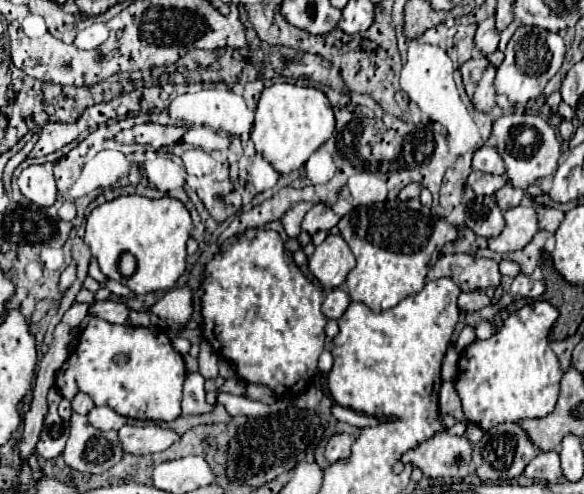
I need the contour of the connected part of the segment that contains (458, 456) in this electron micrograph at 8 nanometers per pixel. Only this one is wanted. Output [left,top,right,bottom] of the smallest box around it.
[401,430,471,478]

